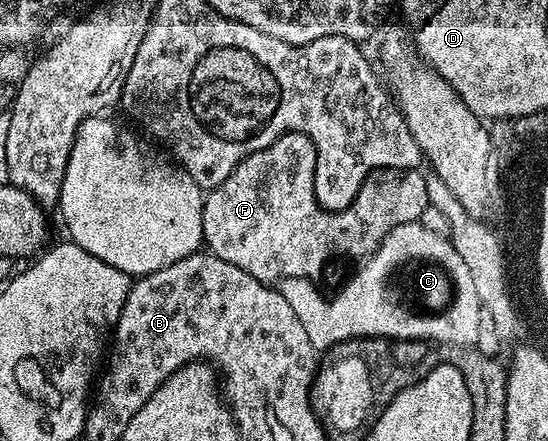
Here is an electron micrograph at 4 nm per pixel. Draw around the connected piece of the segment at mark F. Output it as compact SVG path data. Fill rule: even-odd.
M287 133L279 137L270 147L262 147L262 151L242 159L242 163L238 163L234 167L234 171L230 171L227 179L218 188L211 190L205 196L204 210L202 211L202 231L204 232L203 244L206 246L207 252L214 254L218 259L226 259L226 263L234 263L234 267L242 267L242 271L254 275L254 279L265 283L279 283L285 277L316 279L316 276L323 271L324 264L331 257L360 257L359 259L367 259L379 247L382 239L391 229L398 227L402 223L419 221L420 216L423 214L423 209L429 205L426 193L426 179L420 169L378 169L376 172L371 173L362 183L362 187L358 191L354 203L350 203L350 207L346 207L340 213L329 213L321 209L314 200L314 169L310 164L309 153L310 142L308 138L301 133Z

